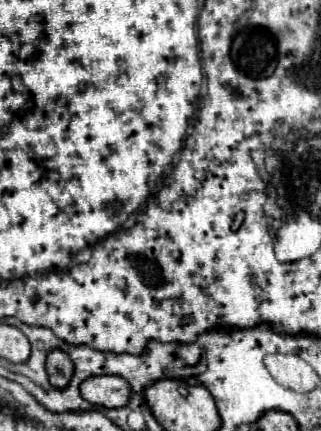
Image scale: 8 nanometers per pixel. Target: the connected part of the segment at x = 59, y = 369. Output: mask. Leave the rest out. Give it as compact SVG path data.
M56 349L56 351L48 353L46 371L48 371L50 385L54 389L64 389L64 387L68 387L72 375L74 375L74 363L72 363L72 359L66 353Z

